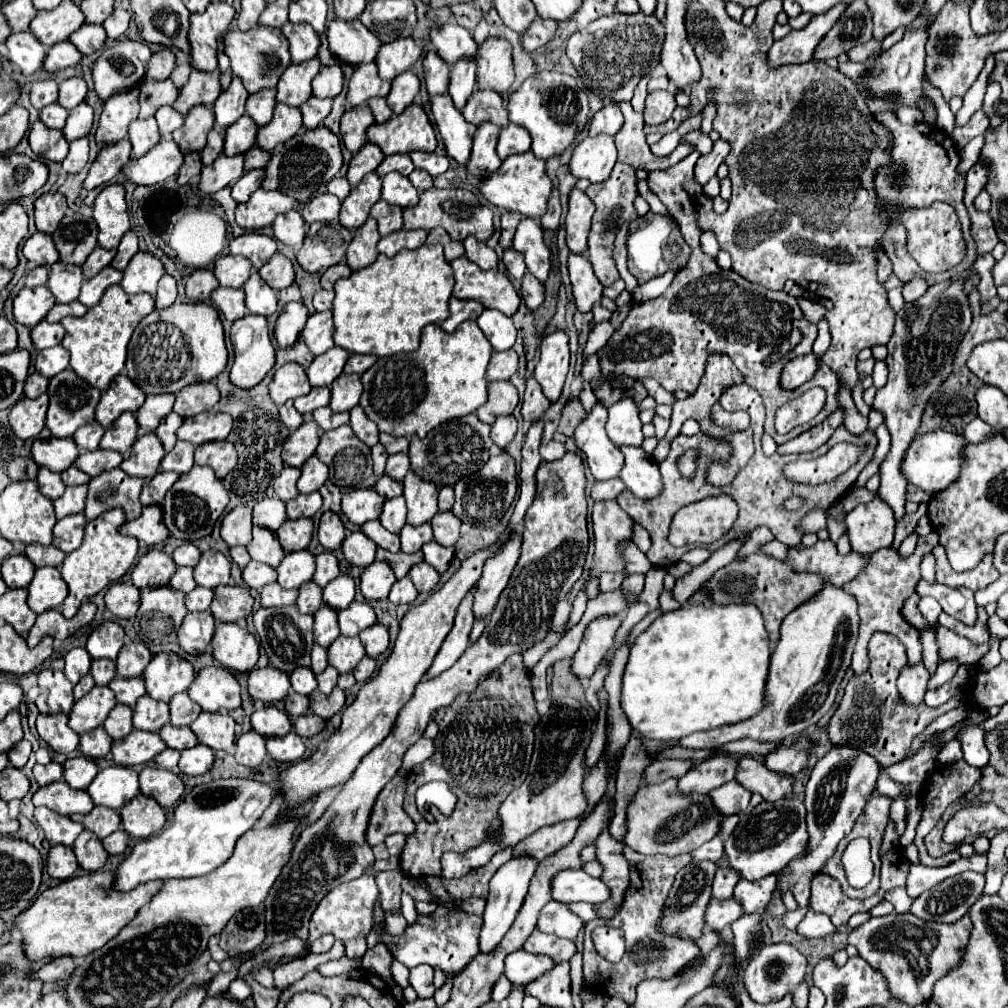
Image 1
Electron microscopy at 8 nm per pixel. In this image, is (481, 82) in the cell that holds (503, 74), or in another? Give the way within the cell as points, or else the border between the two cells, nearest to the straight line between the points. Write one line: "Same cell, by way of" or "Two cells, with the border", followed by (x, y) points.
Same cell, by way of (492, 75)

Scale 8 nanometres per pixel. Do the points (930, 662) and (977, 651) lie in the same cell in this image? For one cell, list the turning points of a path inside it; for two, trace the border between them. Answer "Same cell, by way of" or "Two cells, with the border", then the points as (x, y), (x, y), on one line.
Two cells, with the border (937, 626), (936, 643), (938, 646), (938, 655), (940, 656), (941, 660)

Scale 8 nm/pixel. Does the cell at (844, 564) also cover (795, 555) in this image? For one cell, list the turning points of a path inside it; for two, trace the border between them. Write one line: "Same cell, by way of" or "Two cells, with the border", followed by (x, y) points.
Same cell, by way of (815, 554)

